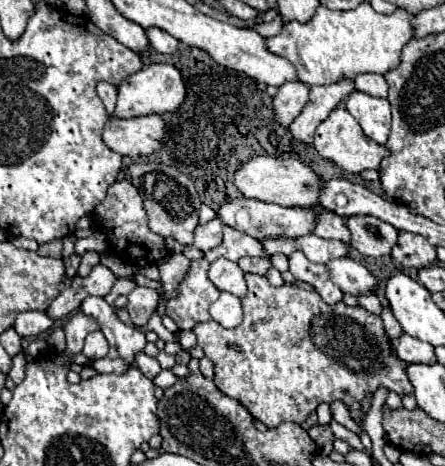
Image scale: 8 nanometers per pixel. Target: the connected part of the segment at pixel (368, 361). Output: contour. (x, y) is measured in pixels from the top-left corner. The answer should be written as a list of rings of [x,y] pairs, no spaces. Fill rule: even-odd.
[[[246,275],[248,295],[242,297],[244,321],[236,329],[224,329],[214,321],[198,323],[194,333],[198,335],[198,345],[204,349],[206,357],[214,363],[214,385],[228,397],[238,399],[248,411],[268,427],[278,427],[280,423],[304,423],[310,413],[316,411],[320,403],[342,401],[354,421],[362,421],[362,401],[374,395],[378,387],[398,393],[400,397],[414,393],[412,383],[406,375],[410,363],[392,355],[392,345],[384,331],[382,319],[372,315],[364,307],[348,307],[346,303],[328,305],[316,295],[316,291],[306,291],[294,285],[272,287],[262,275]]]

